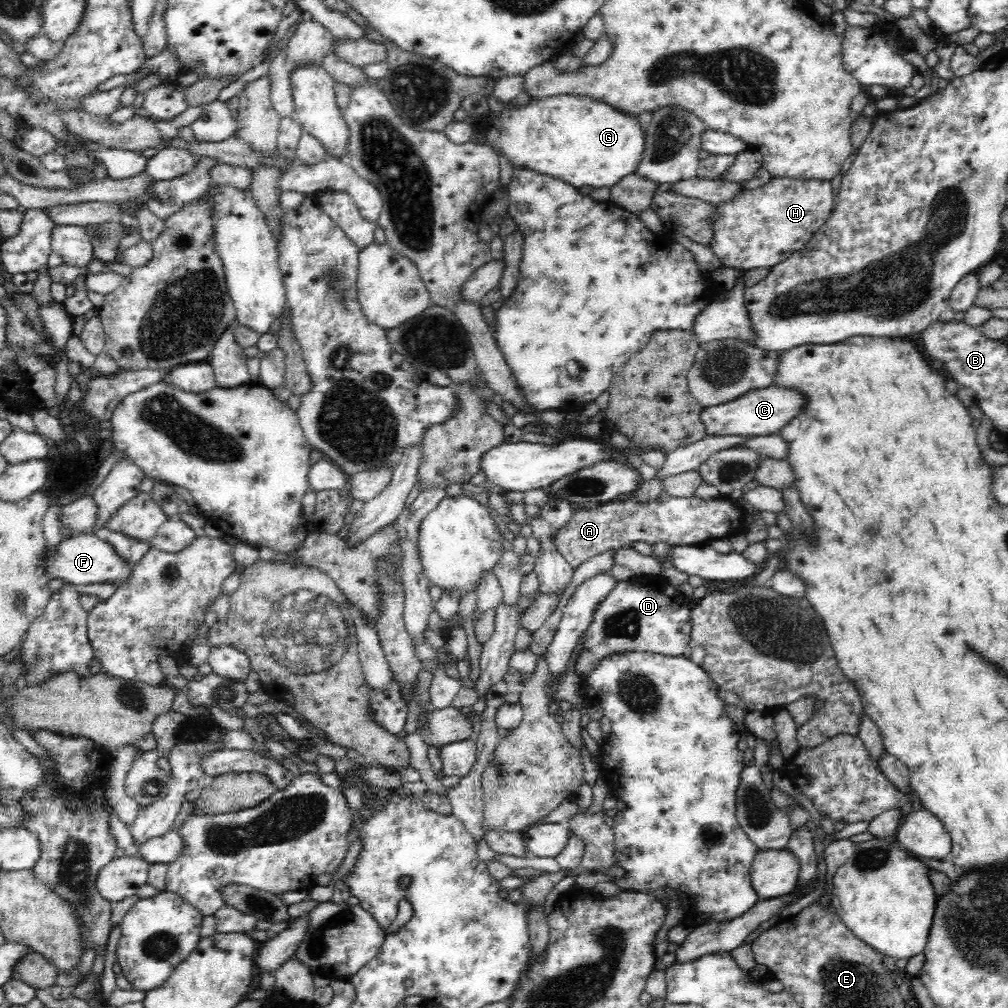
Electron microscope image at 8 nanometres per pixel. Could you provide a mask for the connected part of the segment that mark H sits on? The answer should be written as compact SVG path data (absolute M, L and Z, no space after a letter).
M772 176L770 181L760 188L740 190L734 198L728 198L728 202L710 204L714 207L714 216L710 216L708 220L712 229L712 240L708 246L722 267L740 269L744 272L754 268L770 269L808 244L816 231L830 218L834 210L834 202L836 196L830 181L820 178L792 179Z

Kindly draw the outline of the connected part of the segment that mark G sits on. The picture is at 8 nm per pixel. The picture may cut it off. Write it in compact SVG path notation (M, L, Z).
M556 95L553 97L530 98L528 104L514 106L504 103L499 113L490 110L477 117L473 123L474 133L484 137L484 143L496 154L503 155L513 167L524 167L550 178L558 178L574 188L591 186L594 189L612 187L622 176L632 173L640 164L644 152L644 133L638 119L608 106L608 103L587 96Z

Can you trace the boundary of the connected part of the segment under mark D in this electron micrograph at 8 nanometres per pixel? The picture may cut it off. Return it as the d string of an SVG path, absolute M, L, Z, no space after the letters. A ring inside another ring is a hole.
M639 575L626 581L617 581L612 590L600 600L592 614L592 622L584 630L575 648L574 671L578 677L588 678L603 658L608 655L631 652L646 652L662 655L685 656L690 640L690 610L693 607L688 598L683 597L673 585L658 575Z

